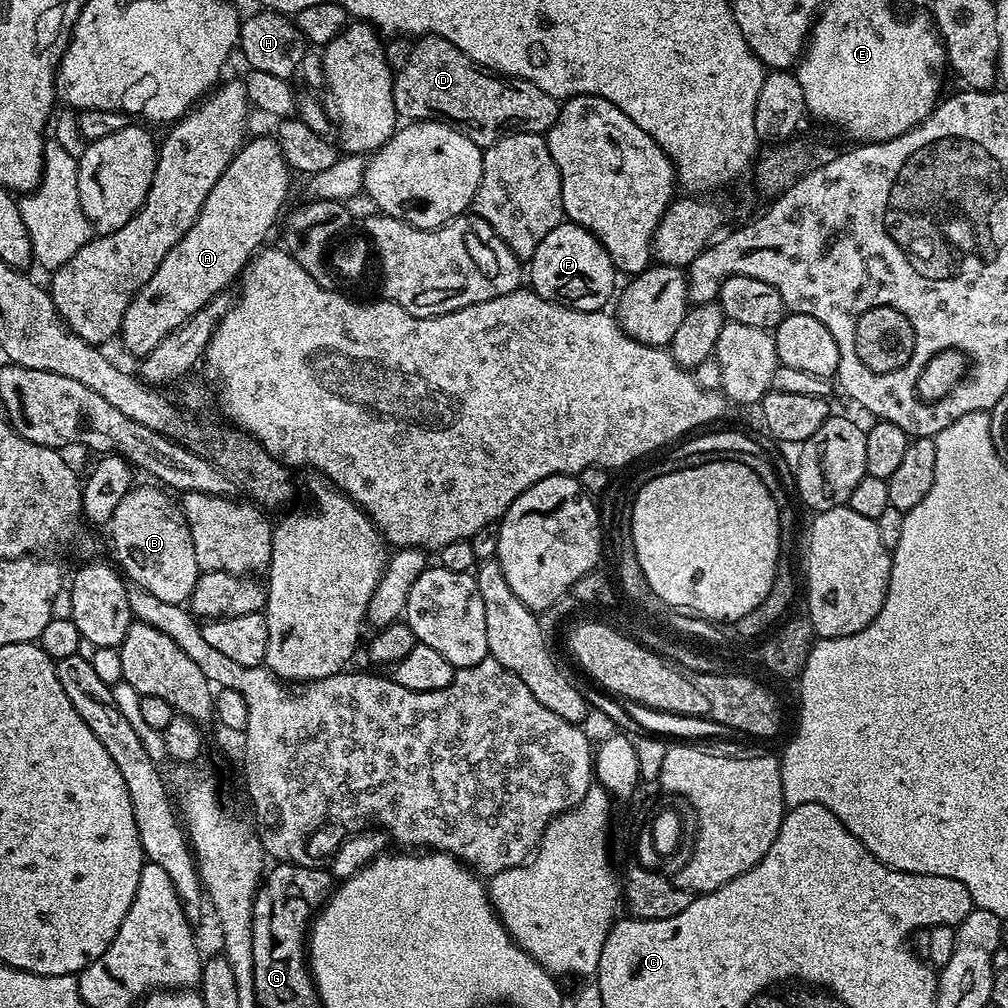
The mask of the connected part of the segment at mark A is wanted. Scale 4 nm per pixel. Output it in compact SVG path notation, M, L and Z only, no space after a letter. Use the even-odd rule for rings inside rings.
M271 135L256 136L245 143L230 162L230 166L226 166L218 182L214 182L214 190L210 190L194 226L190 226L190 230L182 234L182 238L172 247L170 254L162 258L162 266L154 270L150 282L146 282L146 286L142 286L142 290L138 290L138 294L130 302L118 333L119 339L124 339L126 351L133 352L136 358L148 356L150 350L154 350L154 346L158 346L158 342L166 338L166 334L178 330L178 326L182 326L191 316L198 314L198 310L202 310L206 302L210 302L220 292L231 289L237 283L249 260L267 241L264 239L267 238L268 231L275 226L280 211L281 216L285 211L288 176L290 177L289 166L275 138Z

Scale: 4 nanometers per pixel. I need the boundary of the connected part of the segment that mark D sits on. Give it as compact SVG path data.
M421 36L406 66L395 73L392 97L401 121L437 120L456 128L479 148L489 148L510 132L547 133L560 113L557 97L517 76L502 76L476 64L441 36Z

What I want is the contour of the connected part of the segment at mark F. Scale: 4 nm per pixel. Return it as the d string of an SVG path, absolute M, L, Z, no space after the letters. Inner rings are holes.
M571 222L554 226L554 230L550 230L550 234L542 238L542 242L538 242L530 267L532 267L531 291L550 302L574 310L599 312L607 309L617 291L618 273L602 242L598 242L598 238L594 238L594 234L587 232L582 226Z

